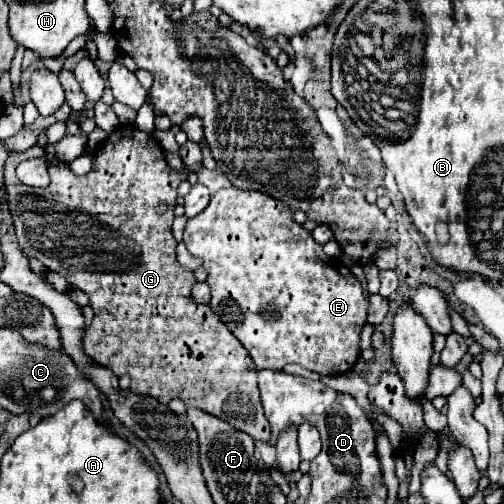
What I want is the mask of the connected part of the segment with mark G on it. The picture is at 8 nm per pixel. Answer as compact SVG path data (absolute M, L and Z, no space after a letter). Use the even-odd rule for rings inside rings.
M122 124L116 128L116 132L104 142L104 146L100 148L100 152L96 154L96 160L92 164L92 170L84 176L74 176L66 164L54 164L50 170L52 176L52 186L48 188L32 188L22 184L14 170L22 160L34 158L34 156L42 156L42 146L32 146L24 152L10 152L6 166L4 166L4 186L6 186L6 196L8 196L8 208L14 220L14 228L16 228L16 238L18 238L18 246L22 248L22 252L28 258L36 258L40 260L50 272L58 272L62 278L68 280L68 284L72 288L82 290L88 298L90 298L90 306L94 310L94 318L90 322L90 326L86 326L84 330L84 338L82 338L82 346L86 356L90 356L94 362L110 368L116 376L124 376L128 374L132 380L132 388L138 394L148 394L152 398L156 398L160 404L168 404L172 398L180 398L188 408L200 408L220 420L226 420L228 424L232 424L234 428L250 434L252 438L258 438L262 442L268 442L270 438L270 426L266 422L266 416L262 414L262 404L260 404L260 392L258 392L258 382L256 382L256 370L252 370L252 358L250 354L246 354L246 348L230 334L230 330L226 330L226 326L222 324L222 320L208 308L202 304L194 304L190 300L190 288L196 284L194 276L190 270L184 270L178 262L176 262L176 240L172 236L172 220L174 220L174 208L176 208L176 188L180 184L182 178L186 178L186 170L178 172L172 170L168 166L168 162L164 160L164 152L158 144L156 138L152 138L150 134L138 130L132 124ZM158 202L166 202L170 206L170 210L164 216L156 214L156 204Z

